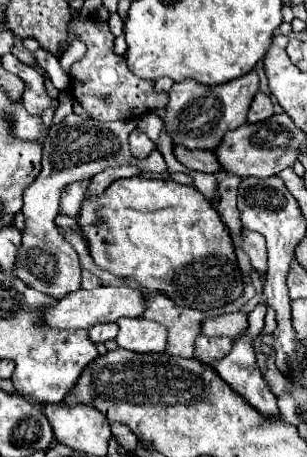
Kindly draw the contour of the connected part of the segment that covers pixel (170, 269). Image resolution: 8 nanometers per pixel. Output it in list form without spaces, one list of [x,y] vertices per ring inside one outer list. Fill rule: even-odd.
[[[130,177],[130,179],[120,179],[116,183],[112,183],[106,193],[102,193],[100,197],[92,197],[92,199],[86,199],[84,205],[82,205],[82,211],[80,211],[80,217],[78,217],[78,223],[80,223],[80,229],[88,241],[88,247],[90,247],[90,253],[94,257],[94,263],[118,277],[124,277],[124,279],[130,279],[132,283],[148,289],[148,291],[162,291],[164,295],[168,295],[172,301],[176,301],[178,305],[182,307],[190,307],[190,309],[198,309],[198,311],[210,311],[210,309],[218,309],[218,307],[224,307],[232,301],[236,301],[242,291],[244,291],[244,273],[240,271],[238,267],[238,261],[236,261],[236,253],[234,253],[234,245],[232,245],[232,239],[228,235],[228,229],[226,225],[222,223],[218,211],[212,207],[212,203],[192,185],[180,185],[180,183],[174,183],[174,181],[164,181],[164,179],[142,179],[142,177]]]

